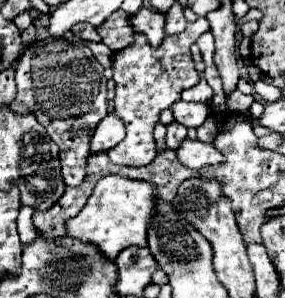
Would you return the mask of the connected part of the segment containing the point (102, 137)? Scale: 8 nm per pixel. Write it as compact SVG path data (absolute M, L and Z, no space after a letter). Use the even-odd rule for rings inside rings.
M108 112L94 130L90 150L92 152L110 150L114 144L118 144L124 138L124 134L126 134L124 132L124 122L114 112Z

